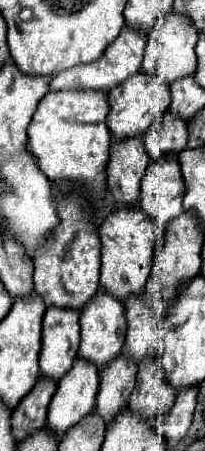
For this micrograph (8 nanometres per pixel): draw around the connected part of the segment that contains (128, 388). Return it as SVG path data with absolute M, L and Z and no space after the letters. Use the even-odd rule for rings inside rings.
M118 355L104 371L100 371L100 391L96 397L94 413L110 425L126 407L128 397L136 385L136 363L128 363Z

